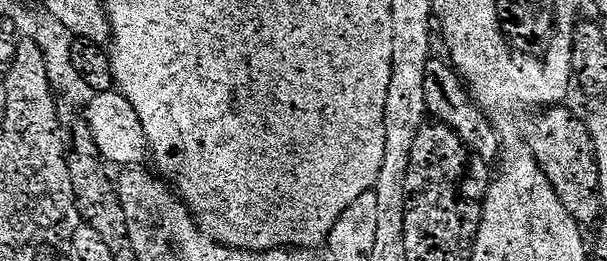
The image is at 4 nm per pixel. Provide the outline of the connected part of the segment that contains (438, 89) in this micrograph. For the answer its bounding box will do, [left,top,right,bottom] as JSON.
[424,57,502,161]

